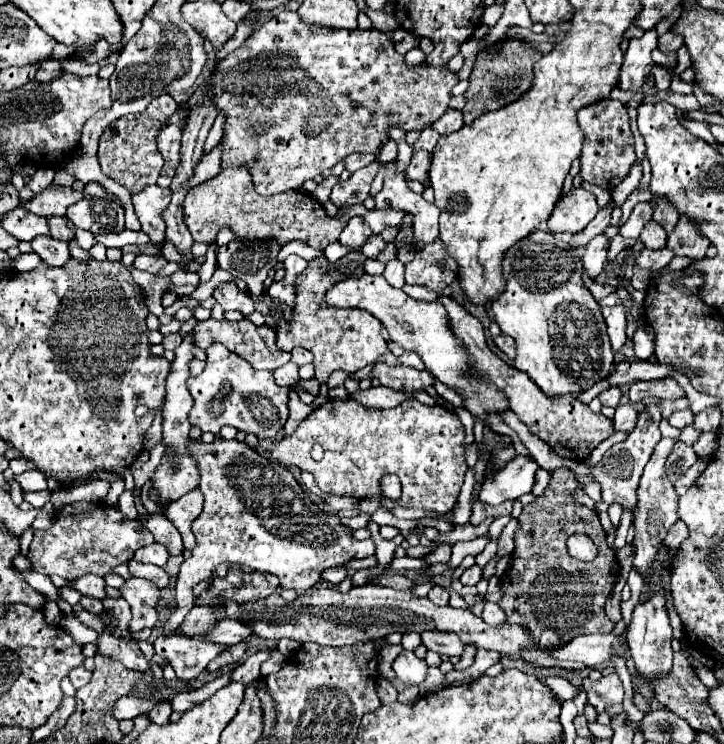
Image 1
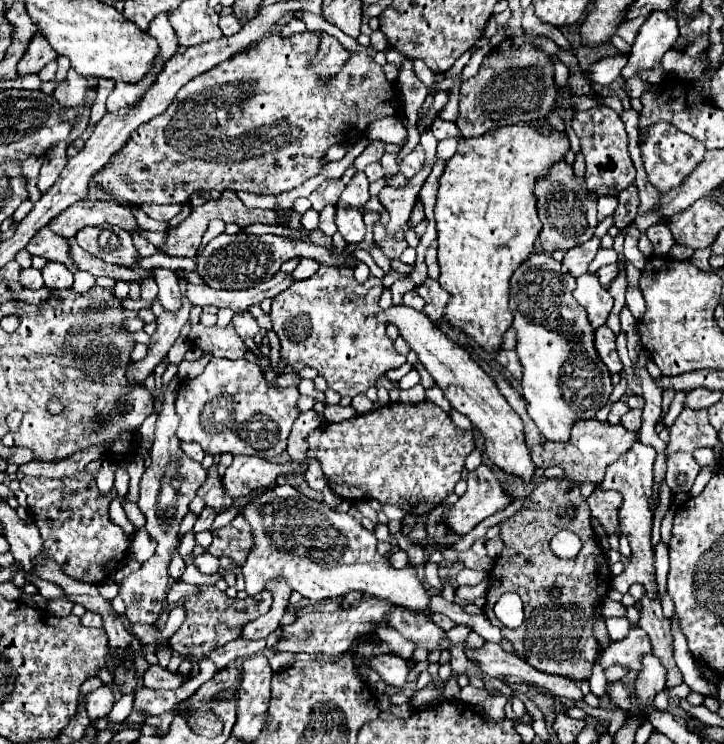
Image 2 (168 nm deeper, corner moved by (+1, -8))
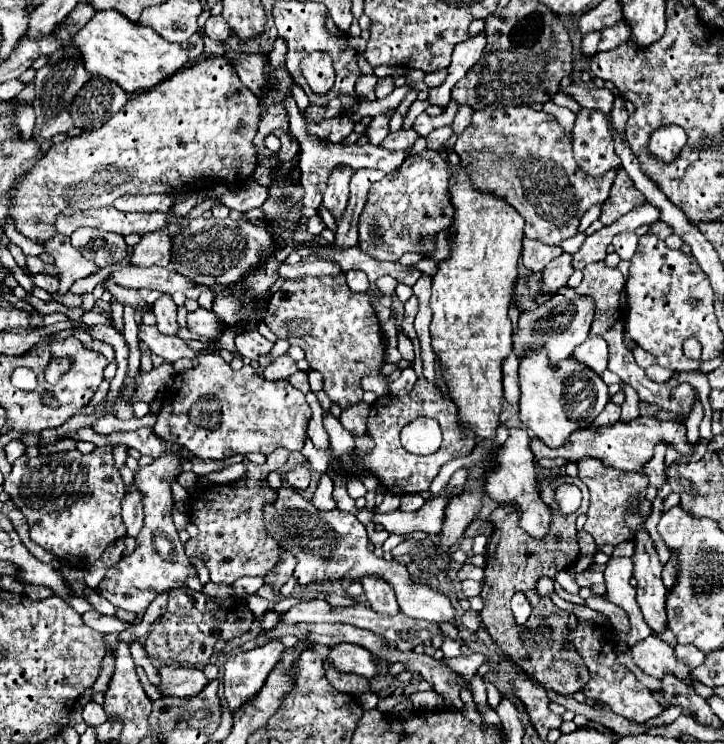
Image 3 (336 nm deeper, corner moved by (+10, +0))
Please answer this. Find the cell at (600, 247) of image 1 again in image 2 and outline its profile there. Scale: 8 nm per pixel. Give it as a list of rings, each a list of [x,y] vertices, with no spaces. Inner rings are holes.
[[[582,275],[576,279],[574,299],[588,313],[588,321],[594,325],[594,331],[606,323],[614,305],[612,295],[600,287],[596,275]]]

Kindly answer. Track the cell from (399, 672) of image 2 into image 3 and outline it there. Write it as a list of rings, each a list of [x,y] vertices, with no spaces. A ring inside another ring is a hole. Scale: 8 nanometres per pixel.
[[[343,643],[343,645],[335,645],[331,649],[333,651],[331,651],[329,659],[331,659],[333,667],[337,667],[339,671],[343,671],[343,673],[357,673],[357,675],[363,675],[367,679],[377,675],[379,663],[365,647]]]

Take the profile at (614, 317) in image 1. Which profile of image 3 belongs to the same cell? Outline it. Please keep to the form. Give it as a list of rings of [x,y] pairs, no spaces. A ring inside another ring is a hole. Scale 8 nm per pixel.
[[[589,335],[575,351],[573,355],[589,365],[593,371],[597,371],[599,375],[607,369],[607,363],[609,363],[609,351],[607,351],[607,341],[603,337],[597,337],[597,335]]]

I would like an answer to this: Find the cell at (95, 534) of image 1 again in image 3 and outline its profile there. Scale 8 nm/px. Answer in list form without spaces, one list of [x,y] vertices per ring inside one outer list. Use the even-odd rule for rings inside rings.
[[[107,445],[107,447],[95,447],[89,455],[81,455],[77,449],[71,449],[49,455],[39,453],[33,459],[19,457],[13,463],[11,475],[3,483],[5,493],[11,495],[11,501],[27,517],[31,539],[43,549],[51,551],[63,563],[77,569],[91,567],[111,541],[125,535],[125,525],[121,525],[121,501],[125,497],[125,487],[119,471],[113,467],[113,455],[111,455],[113,449],[115,445]]]

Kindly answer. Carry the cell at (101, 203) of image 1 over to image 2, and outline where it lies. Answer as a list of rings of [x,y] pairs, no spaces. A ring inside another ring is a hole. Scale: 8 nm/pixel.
[[[86,227],[76,235],[78,245],[102,261],[120,267],[132,267],[138,259],[138,251],[132,245],[130,233],[114,227]]]

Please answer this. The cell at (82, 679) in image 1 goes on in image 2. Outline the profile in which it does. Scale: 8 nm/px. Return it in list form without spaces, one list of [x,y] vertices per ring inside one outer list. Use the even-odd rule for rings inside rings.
[[[100,687],[96,691],[92,691],[86,699],[86,711],[88,711],[88,717],[92,721],[100,719],[100,717],[106,717],[110,713],[114,705],[114,695],[110,691],[110,687]]]

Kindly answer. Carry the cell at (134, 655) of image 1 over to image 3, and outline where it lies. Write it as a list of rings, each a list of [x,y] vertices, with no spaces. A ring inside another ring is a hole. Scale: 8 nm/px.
[[[163,665],[157,673],[161,679],[161,683],[155,685],[159,693],[175,697],[189,697],[193,693],[199,693],[207,681],[199,669],[185,665]]]

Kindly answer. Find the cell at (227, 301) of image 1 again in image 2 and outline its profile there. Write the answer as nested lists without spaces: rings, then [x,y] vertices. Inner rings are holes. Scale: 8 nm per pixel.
[[[240,311],[240,313],[236,313],[236,315],[234,315],[232,323],[234,323],[236,331],[240,333],[242,341],[244,341],[250,349],[254,349],[254,335],[260,331],[260,327],[258,327],[256,319],[254,319],[250,313]]]

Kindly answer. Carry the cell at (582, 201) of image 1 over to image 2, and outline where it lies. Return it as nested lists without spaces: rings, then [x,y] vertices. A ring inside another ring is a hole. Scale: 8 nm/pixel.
[[[558,161],[554,167],[550,167],[550,173],[546,177],[538,179],[534,185],[534,195],[538,197],[538,217],[544,223],[540,231],[540,245],[546,253],[552,253],[556,249],[572,249],[582,243],[586,243],[598,225],[596,221],[596,199],[594,193],[586,189],[586,183],[578,179],[572,171],[572,167],[566,161]]]

